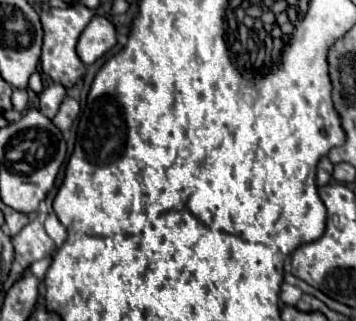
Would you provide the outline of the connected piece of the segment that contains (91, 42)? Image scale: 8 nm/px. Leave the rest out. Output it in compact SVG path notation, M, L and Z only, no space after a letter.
M95 16L87 24L83 34L79 36L77 54L79 54L81 62L85 62L85 66L91 66L97 58L101 58L107 50L111 50L115 46L115 42L117 42L115 26L107 18Z

